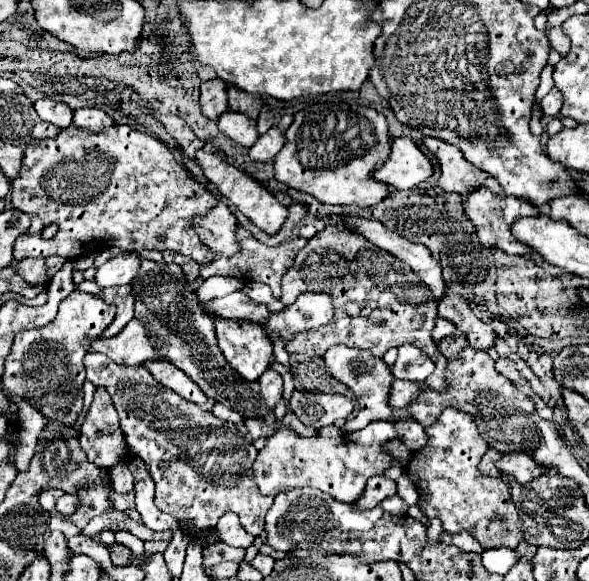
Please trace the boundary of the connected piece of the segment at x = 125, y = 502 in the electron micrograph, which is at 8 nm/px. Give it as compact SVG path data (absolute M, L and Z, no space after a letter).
M131 492L131 494L111 494L111 500L115 502L115 508L117 510L127 510L127 508L135 508L135 502L133 502L133 498L135 498L135 492Z

